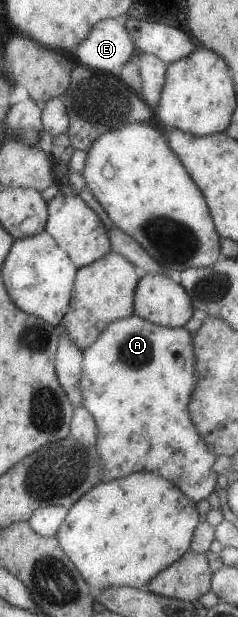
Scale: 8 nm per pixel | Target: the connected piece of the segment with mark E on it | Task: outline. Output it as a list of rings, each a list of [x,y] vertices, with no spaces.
[[[105,19],[92,26],[88,38],[74,46],[74,55],[82,66],[102,73],[117,74],[134,54],[132,38],[124,25]]]

